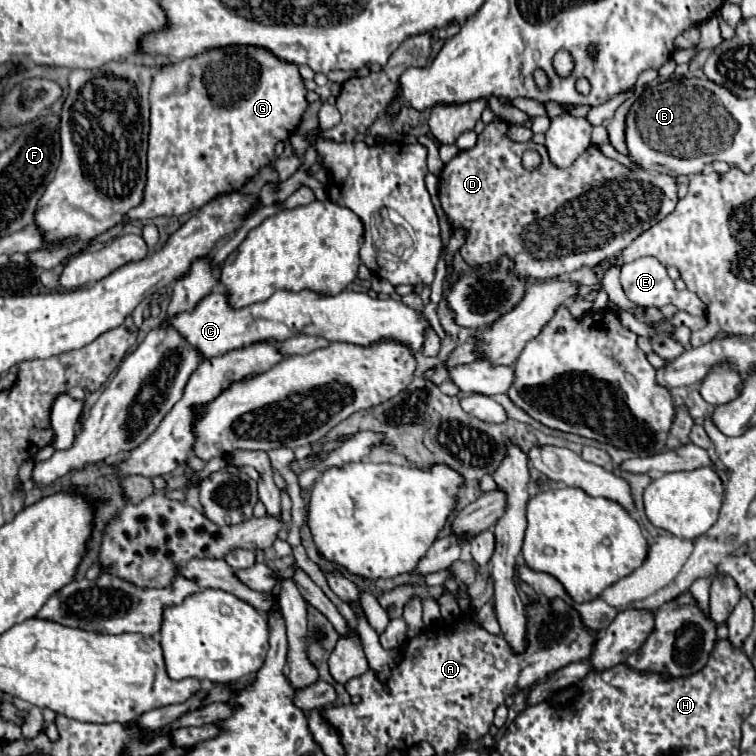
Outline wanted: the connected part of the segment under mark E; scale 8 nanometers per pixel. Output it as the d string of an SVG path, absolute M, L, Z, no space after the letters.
M642 257L638 261L632 261L630 265L624 265L622 275L620 275L620 283L622 283L626 297L638 307L664 307L664 305L673 304L678 309L685 310L692 315L706 315L707 307L699 297L687 290L676 291L674 281L668 279L666 267L654 257Z

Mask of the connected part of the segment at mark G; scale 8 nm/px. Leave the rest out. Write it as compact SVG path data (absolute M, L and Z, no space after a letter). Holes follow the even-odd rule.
M230 47L230 49L220 49L220 51L210 51L210 53L202 53L198 57L190 57L182 63L176 65L178 67L178 75L172 77L174 81L166 81L168 73L164 75L164 69L162 69L162 79L158 79L158 71L154 75L154 83L152 83L152 89L150 89L150 105L152 105L152 115L150 115L150 139L148 139L148 181L146 181L146 201L142 201L142 205L138 205L138 209L132 209L130 213L126 213L126 217L114 225L112 229L108 229L106 233L102 233L98 237L98 241L110 241L114 239L128 223L132 223L134 219L152 219L152 217L158 217L158 215L166 215L166 217L180 217L184 213L190 213L190 211L196 211L200 209L206 201L222 195L222 193L234 193L238 191L250 177L254 177L258 173L260 167L268 165L272 159L274 159L274 145L276 141L280 139L286 139L300 123L300 117L304 113L304 109L308 107L306 103L306 89L304 89L304 83L302 83L302 77L298 73L298 67L296 65L290 65L290 63L284 63L284 61L278 61L278 57L274 57L272 53L266 53L266 49L254 49L254 47ZM210 91L220 91L220 105L214 101L212 93Z

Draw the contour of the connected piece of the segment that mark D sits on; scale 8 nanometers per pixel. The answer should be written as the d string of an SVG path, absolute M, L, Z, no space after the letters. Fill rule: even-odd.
M488 123L480 133L476 147L460 151L440 175L440 205L448 215L450 227L468 231L460 247L462 259L470 267L496 269L502 257L514 261L512 273L516 277L550 279L556 275L572 273L580 267L594 267L598 261L612 257L630 245L646 229L668 217L678 203L676 179L654 171L628 169L626 165L604 157L596 147L588 147L570 167L554 169L548 161L544 145L514 143L506 137L506 123ZM534 149L540 153L540 165L532 171L524 169L522 155Z

